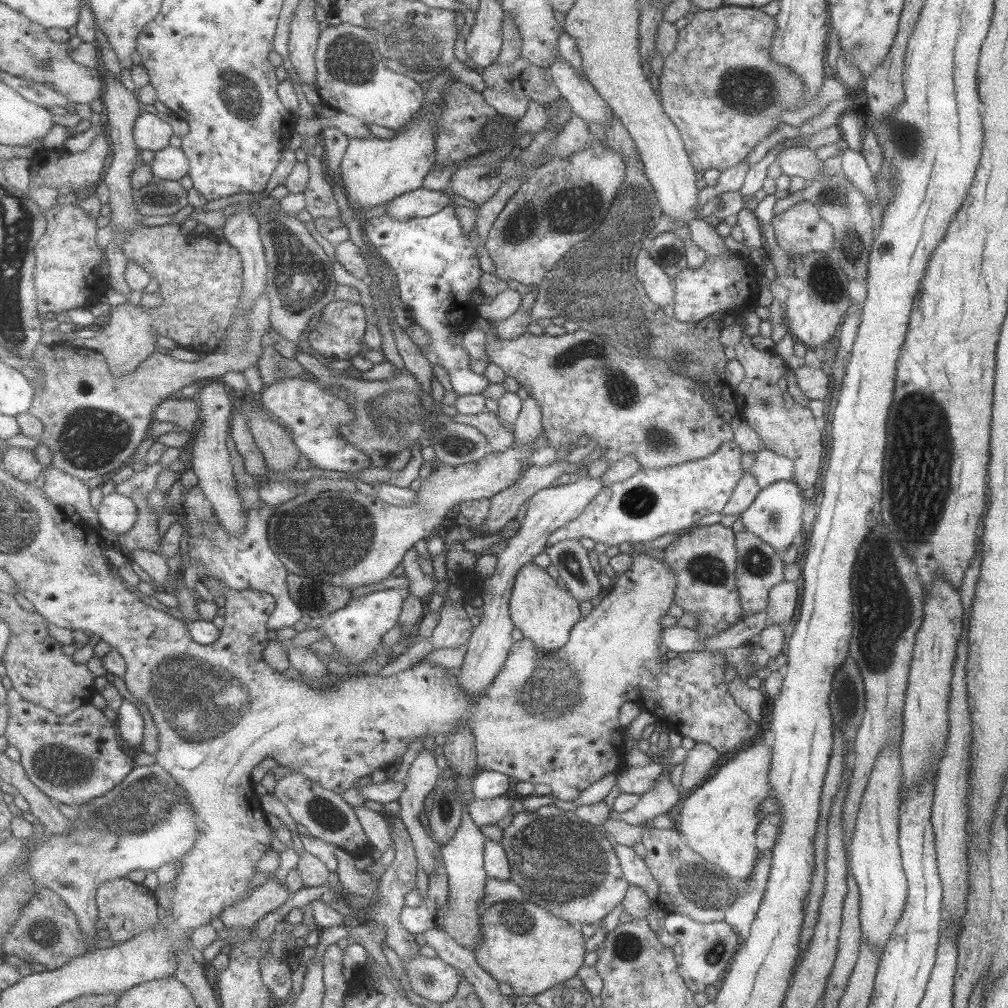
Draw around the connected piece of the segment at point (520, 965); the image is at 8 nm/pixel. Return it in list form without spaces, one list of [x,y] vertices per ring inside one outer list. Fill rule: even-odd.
[[[533,901],[502,902],[484,912],[484,942],[476,950],[480,965],[498,981],[509,983],[520,996],[536,996],[575,978],[586,954],[579,926],[528,902]],[[518,928],[520,932],[516,932]]]

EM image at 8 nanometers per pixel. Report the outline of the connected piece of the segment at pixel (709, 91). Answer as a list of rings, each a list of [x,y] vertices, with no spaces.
[[[726,4],[712,11],[697,11],[686,28],[679,30],[675,50],[663,60],[659,77],[661,104],[681,132],[688,157],[698,172],[723,171],[742,163],[779,126],[780,112],[792,111],[805,100],[804,81],[787,66],[772,60],[774,31],[774,17],[758,7]]]

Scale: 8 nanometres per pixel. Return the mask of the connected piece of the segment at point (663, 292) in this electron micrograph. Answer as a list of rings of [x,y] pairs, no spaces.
[[[642,248],[635,262],[637,279],[643,284],[649,299],[660,306],[672,307],[675,302],[675,289],[672,287],[672,278],[649,255],[648,249]]]

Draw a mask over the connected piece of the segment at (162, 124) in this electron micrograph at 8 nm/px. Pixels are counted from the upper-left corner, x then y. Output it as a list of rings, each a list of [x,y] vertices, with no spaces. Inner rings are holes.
[[[147,109],[136,122],[134,136],[140,149],[153,150],[157,153],[172,144],[174,128],[170,123],[158,118],[155,111]]]

